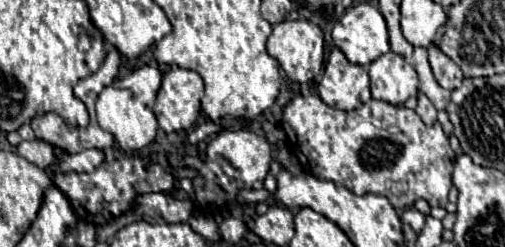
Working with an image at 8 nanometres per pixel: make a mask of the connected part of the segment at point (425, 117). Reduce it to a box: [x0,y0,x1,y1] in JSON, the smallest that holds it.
[416,93,436,125]

